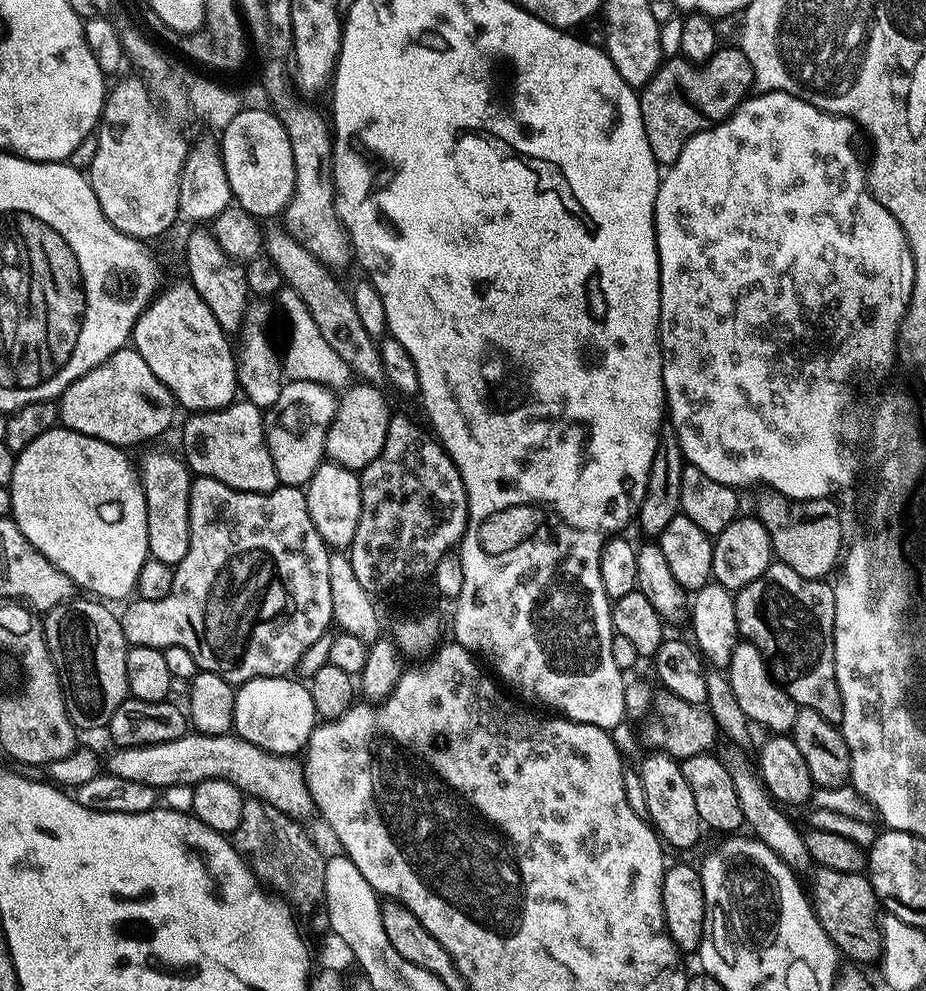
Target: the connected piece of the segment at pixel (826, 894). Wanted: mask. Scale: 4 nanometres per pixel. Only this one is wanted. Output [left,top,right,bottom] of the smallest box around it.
[810,867,882,961]

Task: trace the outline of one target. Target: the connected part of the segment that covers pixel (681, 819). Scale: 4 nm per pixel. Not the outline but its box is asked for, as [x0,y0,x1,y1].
[640,750,702,849]

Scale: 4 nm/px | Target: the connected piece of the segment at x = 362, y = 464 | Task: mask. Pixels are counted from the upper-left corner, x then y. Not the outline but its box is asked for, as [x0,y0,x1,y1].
[325,382,393,471]

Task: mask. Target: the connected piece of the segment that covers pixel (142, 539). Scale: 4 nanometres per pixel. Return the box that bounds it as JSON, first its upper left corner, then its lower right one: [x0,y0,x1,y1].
[10,426,149,602]

